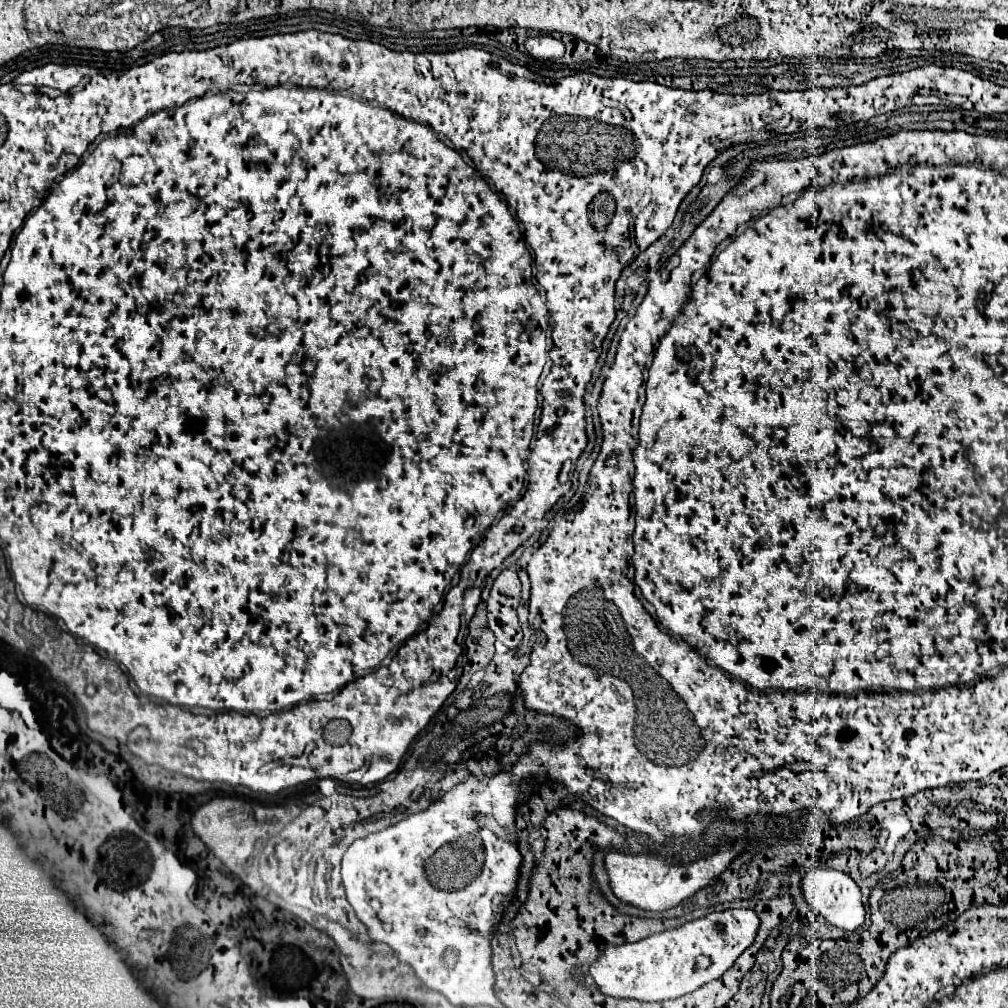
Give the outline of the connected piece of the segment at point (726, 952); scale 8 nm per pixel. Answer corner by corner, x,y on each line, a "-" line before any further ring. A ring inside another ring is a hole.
726,909
710,913
702,919
650,935
642,941
608,947
588,973
600,991
612,997
638,1001
676,999
722,977
754,943
758,927
760,919
752,909
-
702,957
706,957
706,965
702,963

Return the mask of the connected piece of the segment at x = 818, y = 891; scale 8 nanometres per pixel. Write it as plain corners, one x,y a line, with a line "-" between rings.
812,869
812,871
803,875
801,889
810,909
816,915
826,917
826,921
830,925
846,929
846,931
856,931
858,927
864,925
866,909
864,909
864,903
862,903
860,887
846,873
840,873
840,871
834,871
834,869

